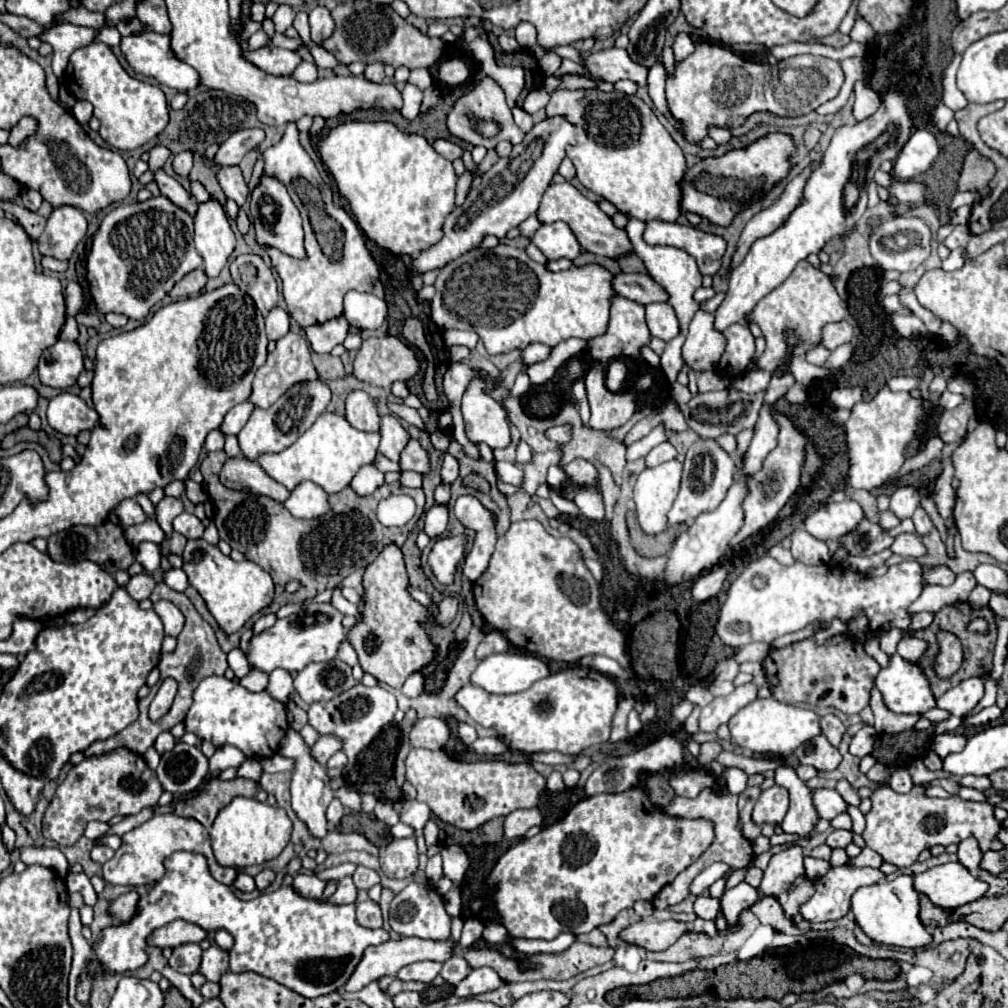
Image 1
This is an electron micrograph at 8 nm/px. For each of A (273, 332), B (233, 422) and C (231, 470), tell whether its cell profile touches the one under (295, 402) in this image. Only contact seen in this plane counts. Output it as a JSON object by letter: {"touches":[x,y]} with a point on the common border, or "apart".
{"A":"apart","B":{"touches":[246,423]},"C":{"touches":[248,458]}}

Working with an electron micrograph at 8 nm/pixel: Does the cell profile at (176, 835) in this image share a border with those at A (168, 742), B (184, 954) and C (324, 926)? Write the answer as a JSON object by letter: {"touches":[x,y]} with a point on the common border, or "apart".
{"A":"apart","B":"apart","C":{"touches":[194,852]}}

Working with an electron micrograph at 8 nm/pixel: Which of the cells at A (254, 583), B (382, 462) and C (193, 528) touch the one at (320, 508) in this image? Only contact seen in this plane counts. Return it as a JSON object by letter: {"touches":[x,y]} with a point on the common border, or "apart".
{"A":"apart","B":"apart","C":"apart"}

